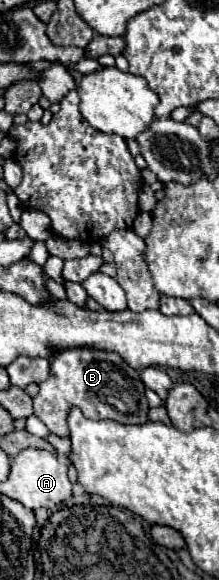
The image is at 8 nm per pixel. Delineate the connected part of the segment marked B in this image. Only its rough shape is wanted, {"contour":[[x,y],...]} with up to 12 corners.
{"contour":[[61,348],[33,414],[67,436],[67,412],[147,422],[145,386],[117,352]]}

